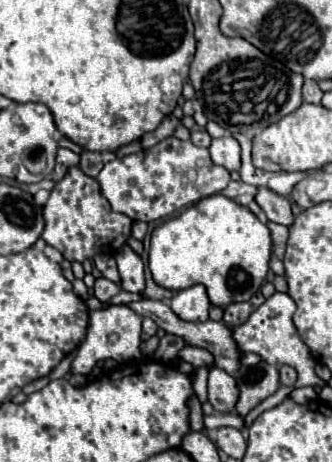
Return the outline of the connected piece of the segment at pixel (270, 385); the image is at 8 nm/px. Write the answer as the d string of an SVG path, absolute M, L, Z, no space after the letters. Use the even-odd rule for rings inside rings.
M260 361L254 367L240 367L234 375L240 389L240 399L236 403L236 413L240 415L246 415L280 387L278 369L266 361Z

